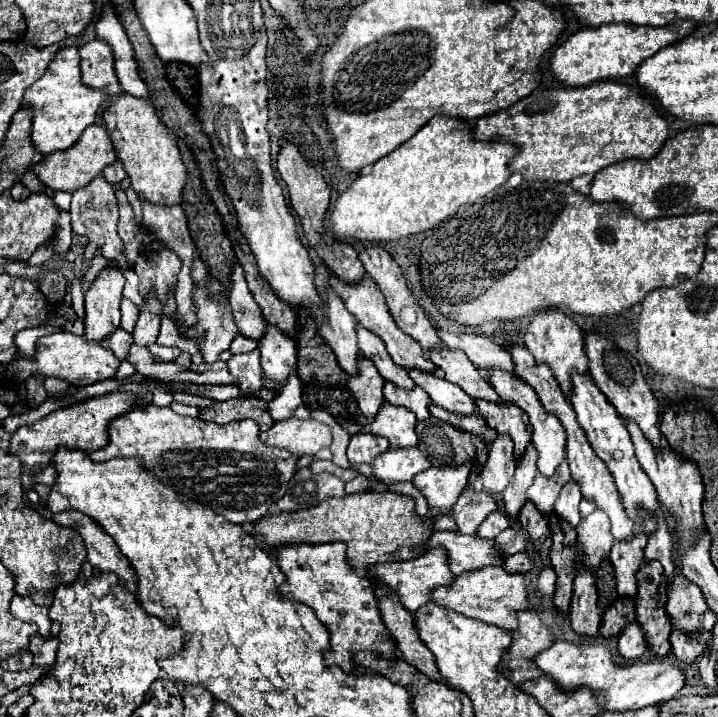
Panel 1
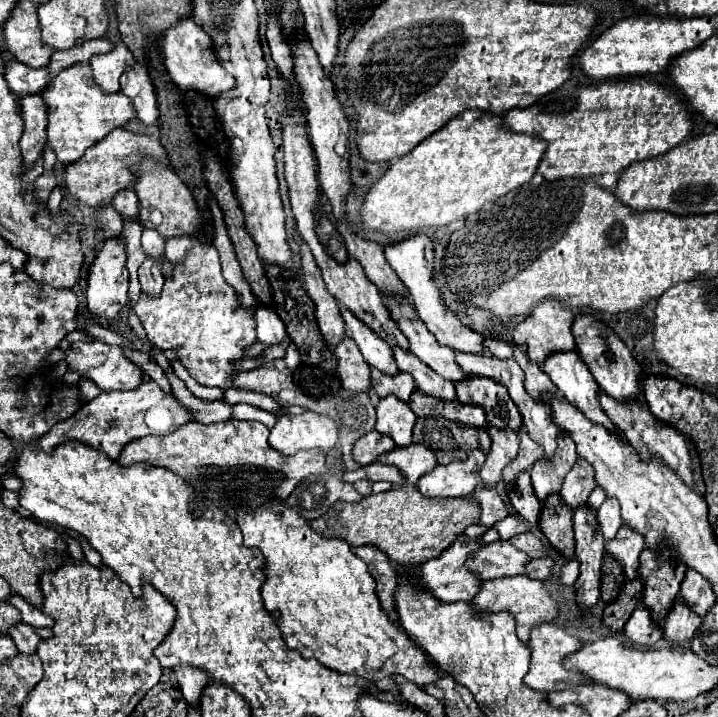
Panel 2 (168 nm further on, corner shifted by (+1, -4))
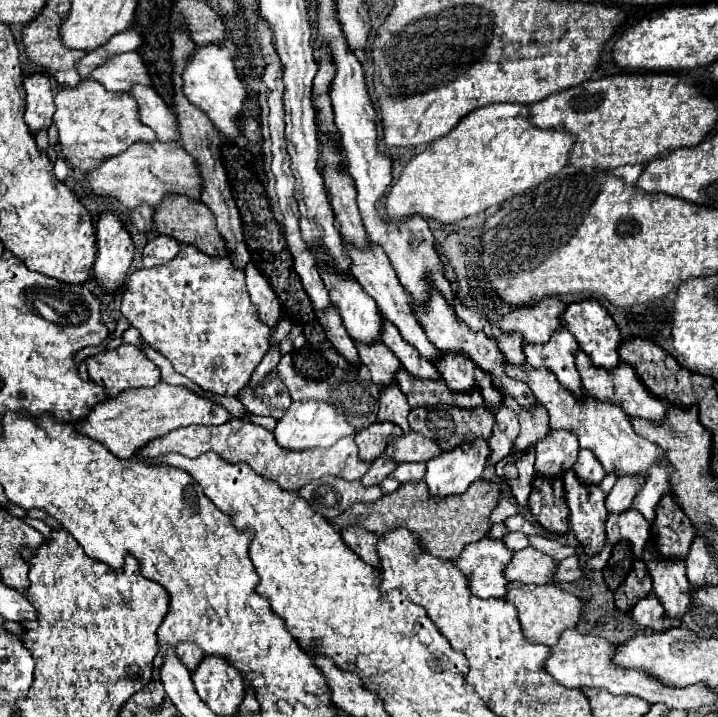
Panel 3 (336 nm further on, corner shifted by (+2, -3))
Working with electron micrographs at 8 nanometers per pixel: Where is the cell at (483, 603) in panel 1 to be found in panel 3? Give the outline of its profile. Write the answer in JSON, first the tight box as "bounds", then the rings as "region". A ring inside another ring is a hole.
{"bounds":[507,582,581,644],"region":[[[509,582],[507,584],[507,602],[515,604],[517,612],[519,612],[519,620],[521,620],[521,628],[525,634],[527,642],[535,642],[535,644],[555,644],[559,634],[565,628],[573,628],[579,620],[581,614],[581,600],[559,588],[559,586],[551,586],[551,584],[523,584],[523,582]]]}

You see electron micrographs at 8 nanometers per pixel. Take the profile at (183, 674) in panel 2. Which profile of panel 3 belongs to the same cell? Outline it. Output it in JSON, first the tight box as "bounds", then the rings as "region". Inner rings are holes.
{"bounds":[177,646,205,672],"region":[[[179,646],[177,656],[179,656],[179,660],[183,662],[183,666],[185,666],[189,672],[193,672],[193,670],[199,666],[199,662],[203,660],[205,654],[203,654],[197,646]]]}

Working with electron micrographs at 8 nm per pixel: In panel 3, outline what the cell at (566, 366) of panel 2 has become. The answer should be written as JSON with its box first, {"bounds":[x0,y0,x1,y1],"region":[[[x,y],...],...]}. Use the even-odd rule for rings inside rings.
{"bounds":[523,330,585,402],"region":[[[559,330],[559,334],[555,334],[555,338],[551,338],[551,342],[547,342],[547,344],[523,348],[529,366],[533,366],[533,368],[545,366],[549,372],[553,372],[557,376],[557,380],[563,388],[567,388],[577,400],[583,402],[583,398],[585,398],[583,384],[581,384],[581,376],[575,366],[577,350],[579,350],[579,346],[577,346],[573,334],[569,334],[567,330]]]}

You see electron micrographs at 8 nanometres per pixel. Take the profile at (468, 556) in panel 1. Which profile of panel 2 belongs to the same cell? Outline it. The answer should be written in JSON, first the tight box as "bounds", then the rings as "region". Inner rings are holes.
{"bounds":[468,541,532,579],"region":[[[496,541],[482,547],[470,561],[468,567],[480,575],[480,579],[500,579],[526,575],[526,565],[532,561],[524,551],[512,547],[508,541]]]}

